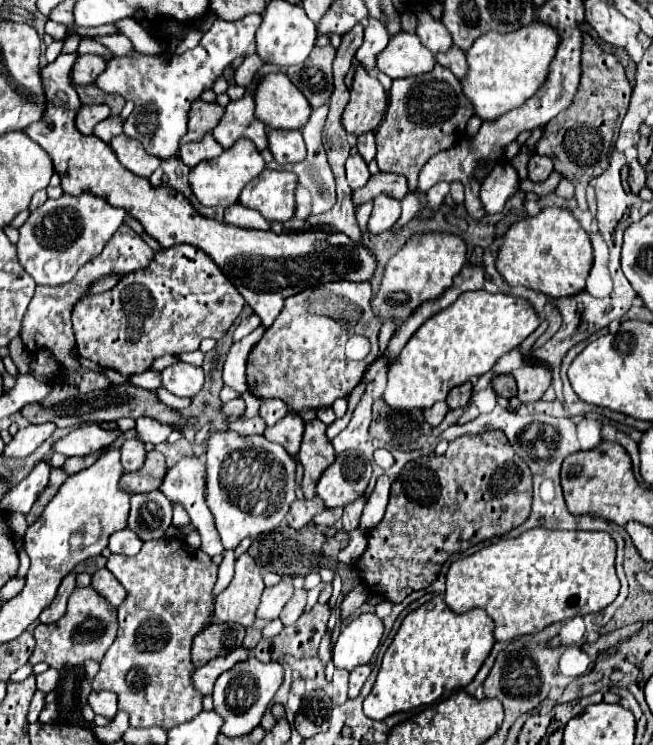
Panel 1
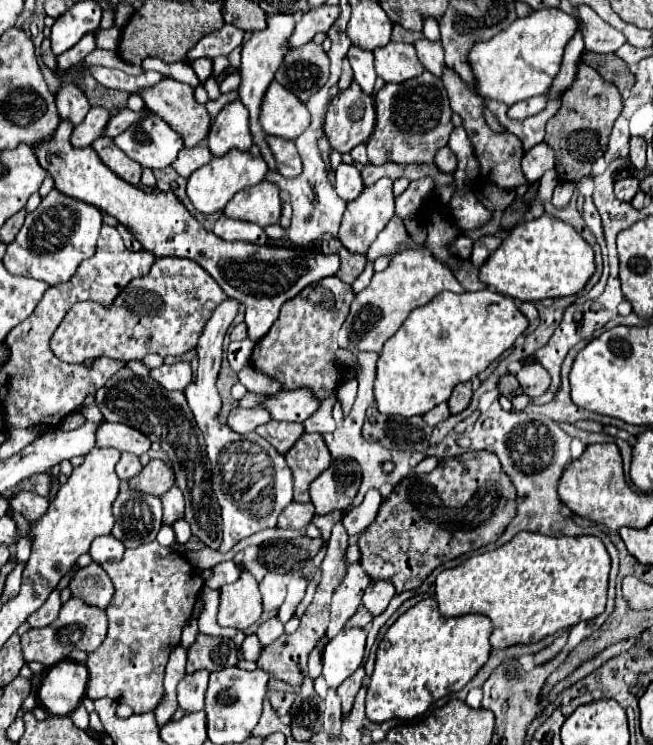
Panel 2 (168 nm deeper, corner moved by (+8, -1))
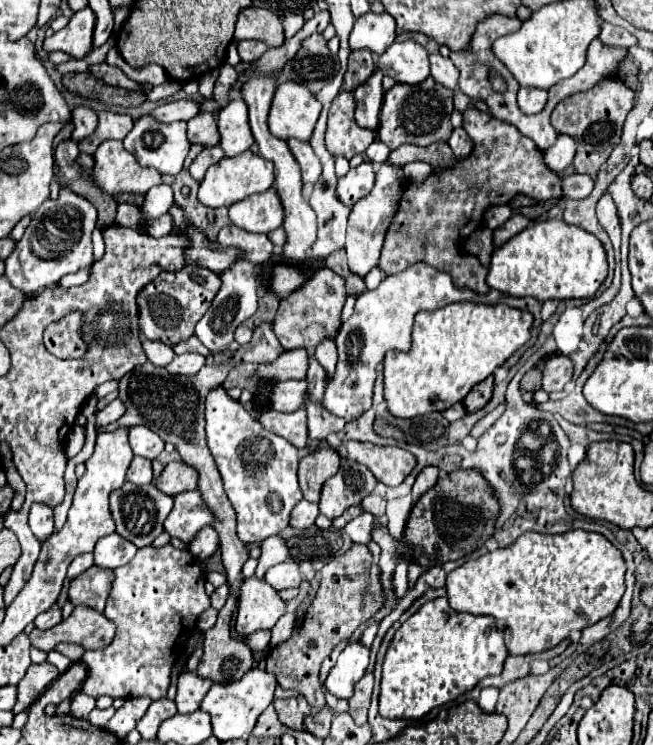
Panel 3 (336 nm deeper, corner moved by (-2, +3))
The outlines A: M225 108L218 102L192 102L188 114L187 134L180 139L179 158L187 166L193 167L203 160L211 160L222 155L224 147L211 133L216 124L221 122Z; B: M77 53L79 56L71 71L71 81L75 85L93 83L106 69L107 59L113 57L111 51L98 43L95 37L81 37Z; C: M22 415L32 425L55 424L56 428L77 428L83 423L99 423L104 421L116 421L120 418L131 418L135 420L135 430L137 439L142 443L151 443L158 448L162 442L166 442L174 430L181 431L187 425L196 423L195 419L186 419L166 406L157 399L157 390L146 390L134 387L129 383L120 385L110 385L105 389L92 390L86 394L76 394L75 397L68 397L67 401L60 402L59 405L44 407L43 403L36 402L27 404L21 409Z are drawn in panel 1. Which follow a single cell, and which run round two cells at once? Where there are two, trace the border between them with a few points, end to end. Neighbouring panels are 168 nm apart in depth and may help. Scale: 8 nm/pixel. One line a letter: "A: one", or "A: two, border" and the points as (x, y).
A: two, border (210, 131), (199, 140), (189, 141), (181, 145)
B: two, border (79, 55), (81, 53), (97, 53), (106, 59)
C: two, border (135, 420), (141, 416), (153, 417), (157, 421), (168, 424), (175, 429)

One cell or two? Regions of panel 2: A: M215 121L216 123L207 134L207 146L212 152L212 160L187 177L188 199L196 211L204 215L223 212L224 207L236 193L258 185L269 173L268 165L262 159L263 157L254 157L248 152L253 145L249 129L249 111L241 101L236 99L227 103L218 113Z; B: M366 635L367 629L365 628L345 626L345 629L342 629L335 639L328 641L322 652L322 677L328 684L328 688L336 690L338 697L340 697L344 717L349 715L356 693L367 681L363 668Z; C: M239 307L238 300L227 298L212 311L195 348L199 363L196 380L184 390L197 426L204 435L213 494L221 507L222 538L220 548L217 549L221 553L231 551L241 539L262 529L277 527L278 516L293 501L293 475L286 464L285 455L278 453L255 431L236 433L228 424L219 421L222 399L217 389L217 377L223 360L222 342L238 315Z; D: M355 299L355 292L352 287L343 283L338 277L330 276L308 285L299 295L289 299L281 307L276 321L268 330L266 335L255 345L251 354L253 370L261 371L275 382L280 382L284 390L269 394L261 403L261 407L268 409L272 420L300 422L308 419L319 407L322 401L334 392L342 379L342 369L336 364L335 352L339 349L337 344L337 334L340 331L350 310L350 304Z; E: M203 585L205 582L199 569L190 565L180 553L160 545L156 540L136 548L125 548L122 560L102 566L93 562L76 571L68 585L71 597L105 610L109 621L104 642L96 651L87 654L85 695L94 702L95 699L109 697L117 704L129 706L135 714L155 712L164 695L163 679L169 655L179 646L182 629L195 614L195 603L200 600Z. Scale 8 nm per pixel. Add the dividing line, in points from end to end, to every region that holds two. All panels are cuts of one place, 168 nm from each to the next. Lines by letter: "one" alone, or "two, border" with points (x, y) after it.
A: two, border (247, 152), (245, 150), (232, 149), (221, 156), (212, 156)
B: two, border (362, 666), (356, 668), (334, 689)
C: one
D: two, border (284, 389), (289, 390), (300, 386), (308, 386), (322, 400)
E: two, border (102, 566), (111, 580), (114, 589), (105, 610)

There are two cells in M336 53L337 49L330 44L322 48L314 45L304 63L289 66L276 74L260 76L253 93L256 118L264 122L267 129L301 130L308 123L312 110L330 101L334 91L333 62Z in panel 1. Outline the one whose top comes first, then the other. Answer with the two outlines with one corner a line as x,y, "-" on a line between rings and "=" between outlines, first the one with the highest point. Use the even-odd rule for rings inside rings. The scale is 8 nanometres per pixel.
330,44
323,46
314,45
312,52
304,63
292,65
284,68
285,74
290,78
293,84
304,94
310,106
313,109
322,105
327,105
330,101
333,86
333,62
336,58
337,49
=
284,69
276,74
264,74
253,93
255,109
254,114
258,120
266,124
267,129
301,130
310,118
313,108
306,100
304,94
296,88
285,74

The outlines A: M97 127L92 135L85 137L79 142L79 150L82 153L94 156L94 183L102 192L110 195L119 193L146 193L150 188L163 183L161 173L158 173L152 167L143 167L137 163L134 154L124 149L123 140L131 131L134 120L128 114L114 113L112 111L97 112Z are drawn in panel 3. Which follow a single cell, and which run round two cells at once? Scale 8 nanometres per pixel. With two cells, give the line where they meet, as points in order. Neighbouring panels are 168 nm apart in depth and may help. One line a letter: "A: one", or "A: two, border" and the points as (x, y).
A: two, border (122, 141), (107, 139), (94, 151), (93, 155)

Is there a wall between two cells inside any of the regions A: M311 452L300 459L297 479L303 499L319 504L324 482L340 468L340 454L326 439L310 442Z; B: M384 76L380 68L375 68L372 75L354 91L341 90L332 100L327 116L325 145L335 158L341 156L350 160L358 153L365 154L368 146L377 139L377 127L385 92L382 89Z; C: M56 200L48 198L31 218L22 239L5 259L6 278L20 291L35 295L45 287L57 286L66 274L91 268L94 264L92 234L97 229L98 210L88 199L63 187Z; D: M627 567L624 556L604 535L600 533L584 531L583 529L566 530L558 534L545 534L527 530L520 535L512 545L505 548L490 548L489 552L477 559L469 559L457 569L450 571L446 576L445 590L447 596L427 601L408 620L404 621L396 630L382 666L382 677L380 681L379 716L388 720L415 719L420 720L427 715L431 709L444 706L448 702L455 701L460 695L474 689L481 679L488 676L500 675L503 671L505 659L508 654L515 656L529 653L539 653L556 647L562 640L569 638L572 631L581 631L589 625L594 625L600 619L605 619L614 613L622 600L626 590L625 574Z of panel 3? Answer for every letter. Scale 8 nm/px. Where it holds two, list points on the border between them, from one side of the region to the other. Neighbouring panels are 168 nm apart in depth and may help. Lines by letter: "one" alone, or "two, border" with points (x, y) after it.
A: one
B: two, border (354, 91), (355, 120), (362, 126), (376, 129)
C: one
D: two, border (447, 596), (448, 604), (455, 610), (490, 615), (501, 632), (502, 642), (509, 653)

